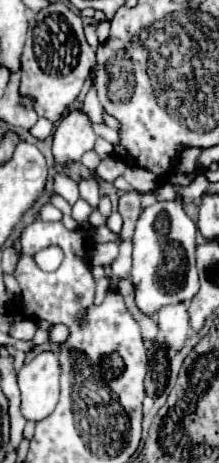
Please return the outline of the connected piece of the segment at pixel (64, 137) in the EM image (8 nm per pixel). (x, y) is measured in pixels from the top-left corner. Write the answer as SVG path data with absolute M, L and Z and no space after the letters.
M73 108L61 118L53 136L53 154L59 164L79 162L81 156L93 148L97 134L89 114L81 108Z

